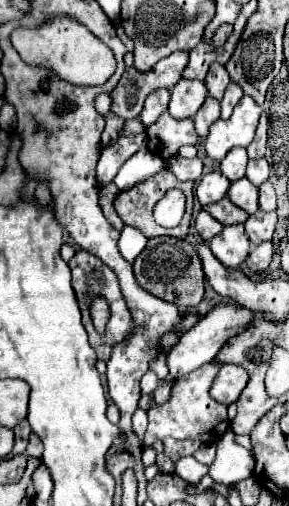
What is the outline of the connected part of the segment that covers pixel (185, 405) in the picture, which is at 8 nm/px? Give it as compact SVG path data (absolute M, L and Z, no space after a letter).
M216 360L200 366L196 372L188 372L188 376L182 376L180 380L174 380L172 392L170 392L170 400L162 406L152 406L148 410L148 432L146 438L148 442L152 438L176 438L176 440L186 440L186 438L198 438L204 444L208 442L216 442L230 426L230 420L226 416L226 406L218 404L210 394L210 386L212 380L216 378L218 370L222 364L216 364Z

